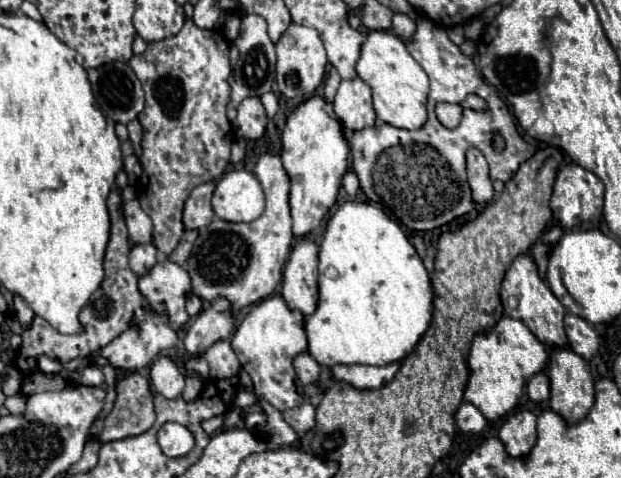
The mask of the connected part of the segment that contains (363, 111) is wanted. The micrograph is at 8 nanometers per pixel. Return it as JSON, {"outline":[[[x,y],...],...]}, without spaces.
{"outline":[[[360,78],[342,80],[334,98],[334,112],[348,130],[362,130],[374,126],[376,114],[372,108],[370,86]]]}

